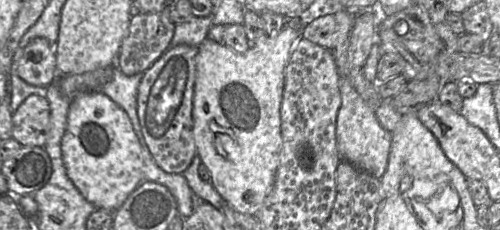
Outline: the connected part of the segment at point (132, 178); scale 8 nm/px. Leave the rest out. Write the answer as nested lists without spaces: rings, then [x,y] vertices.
[[[101,91],[72,98],[62,137],[62,158],[69,179],[96,208],[115,212],[143,181],[142,147],[131,120]]]

